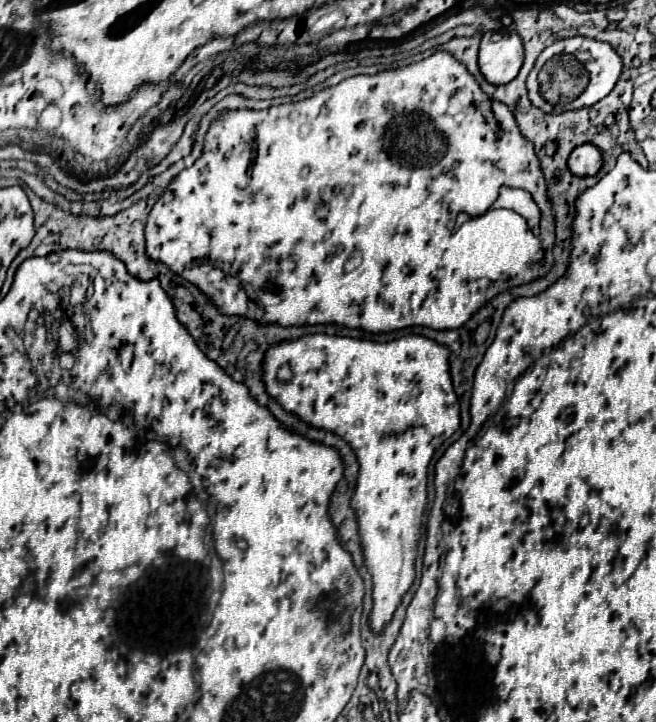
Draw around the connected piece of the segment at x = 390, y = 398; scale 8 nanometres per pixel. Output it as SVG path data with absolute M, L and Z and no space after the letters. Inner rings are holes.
M317 333L271 345L263 359L263 383L267 393L285 411L297 415L311 427L339 435L357 455L359 473L351 495L351 509L357 515L363 559L373 577L373 609L369 613L369 627L373 633L381 633L403 595L413 585L421 519L427 503L427 467L437 447L441 447L461 423L459 401L447 365L449 355L451 351L445 345L421 335L405 335L387 343L375 343ZM285 363L291 365L293 379L289 383L279 383L277 369Z

